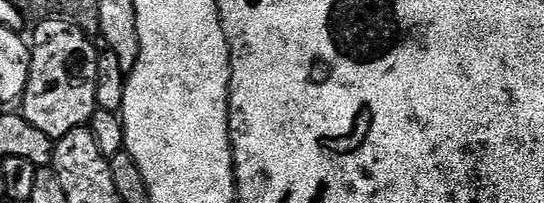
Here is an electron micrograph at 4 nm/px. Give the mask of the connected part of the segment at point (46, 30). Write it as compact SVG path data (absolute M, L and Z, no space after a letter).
M48 16L45 22L40 22L36 26L36 31L33 32L32 38L30 34L30 49L32 52L32 63L30 64L30 80L26 84L26 92L22 99L22 113L26 120L30 120L30 124L34 124L34 128L38 128L41 132L46 132L46 136L52 139L58 139L66 136L66 132L74 132L74 128L79 126L88 126L91 123L94 112L96 111L96 85L98 84L98 56L96 55L98 46L89 35L85 34L75 22L70 22L66 18L58 18Z

